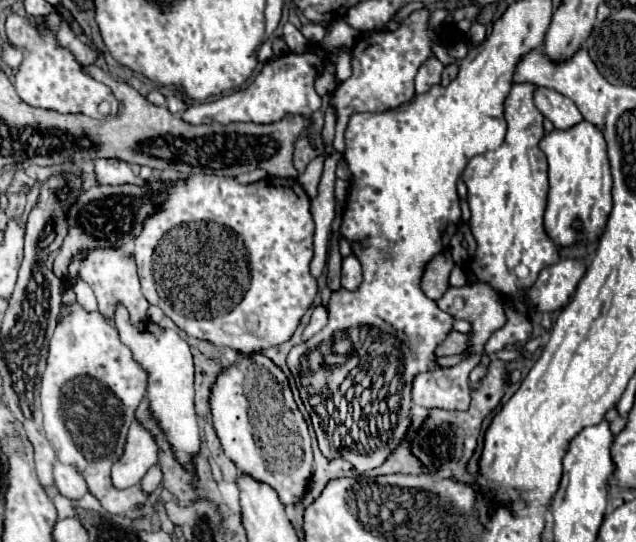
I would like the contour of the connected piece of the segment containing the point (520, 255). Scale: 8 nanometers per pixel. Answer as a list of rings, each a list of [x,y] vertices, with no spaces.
[[[513,84],[505,100],[505,118],[507,118],[507,136],[505,142],[491,152],[473,156],[463,172],[463,182],[467,184],[467,200],[471,208],[471,234],[475,236],[477,250],[475,258],[467,266],[467,276],[471,282],[489,282],[501,294],[515,294],[531,286],[539,272],[555,262],[559,262],[557,246],[547,238],[543,230],[543,212],[547,198],[547,158],[539,150],[539,140],[545,136],[543,114],[533,102],[537,86],[535,84]]]

